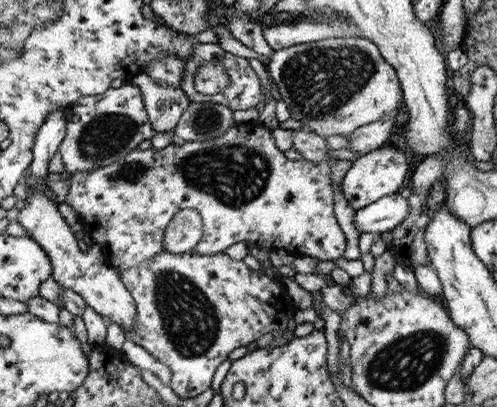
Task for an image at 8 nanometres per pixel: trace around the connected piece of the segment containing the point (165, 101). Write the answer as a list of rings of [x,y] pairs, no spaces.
[[[145,73],[133,77],[133,85],[141,90],[145,110],[156,133],[173,133],[179,119],[189,108],[190,100],[182,88],[153,83],[153,79]]]

